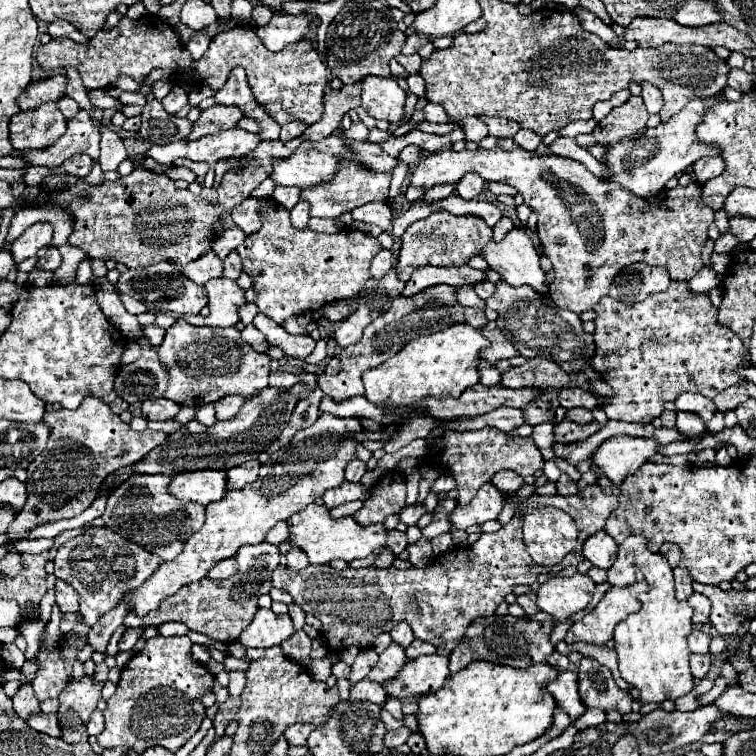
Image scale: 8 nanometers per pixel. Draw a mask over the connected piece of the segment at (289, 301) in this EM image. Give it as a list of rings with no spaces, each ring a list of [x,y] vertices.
[[[273,200],[261,204],[261,218],[261,230],[247,236],[237,252],[243,260],[243,270],[255,280],[257,308],[277,324],[289,316],[357,296],[371,276],[371,260],[383,250],[377,238],[359,230],[343,228],[337,234],[319,234],[309,228],[297,230],[289,220],[289,210]]]

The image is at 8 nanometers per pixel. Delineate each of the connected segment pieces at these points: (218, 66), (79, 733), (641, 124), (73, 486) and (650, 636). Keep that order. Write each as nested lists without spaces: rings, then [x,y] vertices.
[[[237,26],[229,32],[217,34],[211,40],[209,50],[203,54],[199,62],[195,62],[195,82],[199,86],[209,86],[213,90],[219,90],[225,84],[225,78],[229,76],[229,70],[233,70],[233,66],[245,66],[247,80],[257,102],[279,124],[299,120],[311,126],[313,122],[321,120],[323,94],[331,80],[331,74],[309,42],[299,40],[281,52],[269,52],[249,26]]]
[[[83,676],[71,680],[65,692],[59,698],[59,726],[63,732],[63,740],[69,744],[79,744],[87,740],[87,722],[91,712],[97,708],[97,700],[101,698],[101,682],[95,682],[91,676]]]
[[[631,96],[625,104],[613,108],[601,122],[597,122],[593,136],[601,146],[613,146],[623,140],[637,138],[649,120],[649,112],[641,96]]]
[[[85,398],[77,410],[47,412],[43,422],[51,426],[53,436],[49,436],[47,450],[43,450],[27,468],[29,500],[25,510],[21,510],[21,514],[7,528],[7,544],[27,538],[29,532],[41,524],[81,514],[91,506],[99,486],[109,474],[139,462],[167,438],[167,434],[149,428],[143,432],[131,430],[119,420],[119,416],[111,414],[109,406],[101,398]]]
[[[629,536],[617,554],[617,562],[607,570],[607,582],[611,586],[629,586],[635,582],[635,572],[641,570],[649,592],[643,594],[641,610],[631,614],[625,622],[621,622],[615,630],[615,652],[619,656],[619,672],[621,678],[639,690],[641,704],[661,704],[665,700],[677,700],[689,694],[695,686],[695,678],[689,672],[689,646],[687,636],[693,630],[691,616],[693,610],[687,602],[675,598],[673,570],[667,564],[667,558],[661,554],[653,554],[647,548],[645,538]]]

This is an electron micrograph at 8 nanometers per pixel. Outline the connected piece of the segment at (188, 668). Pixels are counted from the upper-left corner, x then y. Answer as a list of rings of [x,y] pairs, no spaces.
[[[155,636],[147,640],[145,648],[131,656],[131,660],[121,670],[121,680],[117,684],[117,692],[107,700],[105,708],[105,730],[97,736],[101,748],[113,746],[131,746],[137,752],[145,752],[151,746],[163,746],[171,752],[177,752],[201,726],[205,720],[205,706],[201,704],[203,694],[207,694],[213,686],[213,674],[199,662],[191,658],[191,640],[187,636]]]

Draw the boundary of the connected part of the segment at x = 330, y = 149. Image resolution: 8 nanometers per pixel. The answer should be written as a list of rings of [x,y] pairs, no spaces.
[[[331,134],[329,138],[325,138],[321,142],[303,142],[301,148],[291,158],[287,158],[287,160],[275,160],[273,162],[271,180],[275,180],[281,186],[297,186],[301,190],[317,186],[317,184],[329,184],[335,178],[341,160],[351,160],[355,164],[363,164],[353,154],[353,150],[341,140],[341,136],[337,136],[337,134]]]

